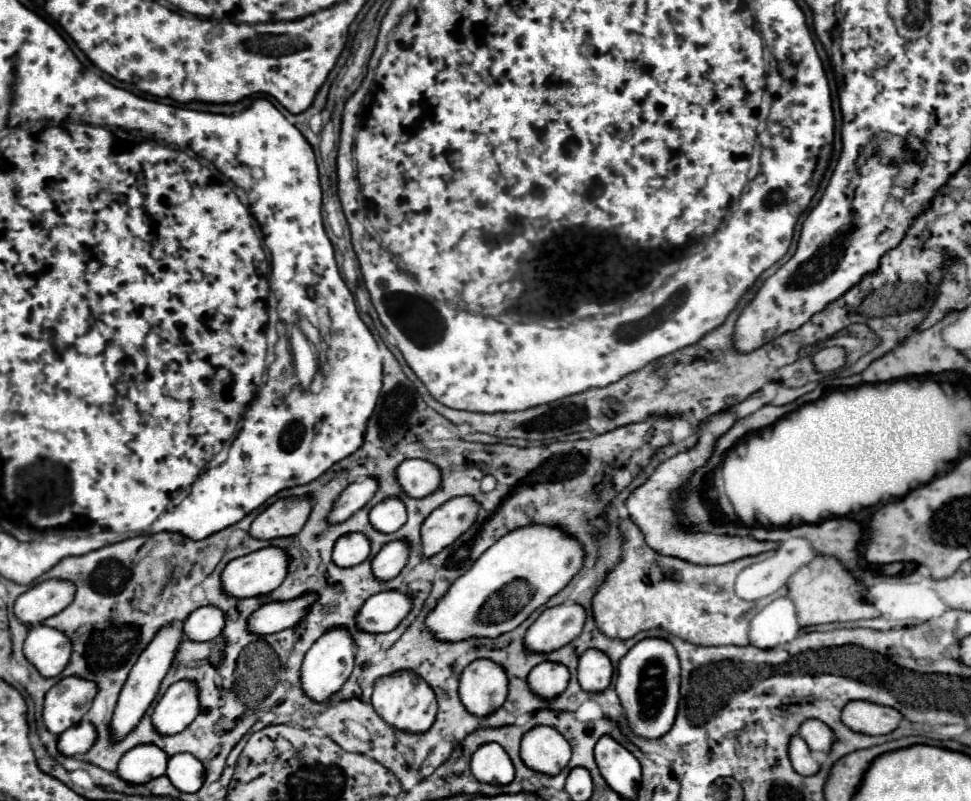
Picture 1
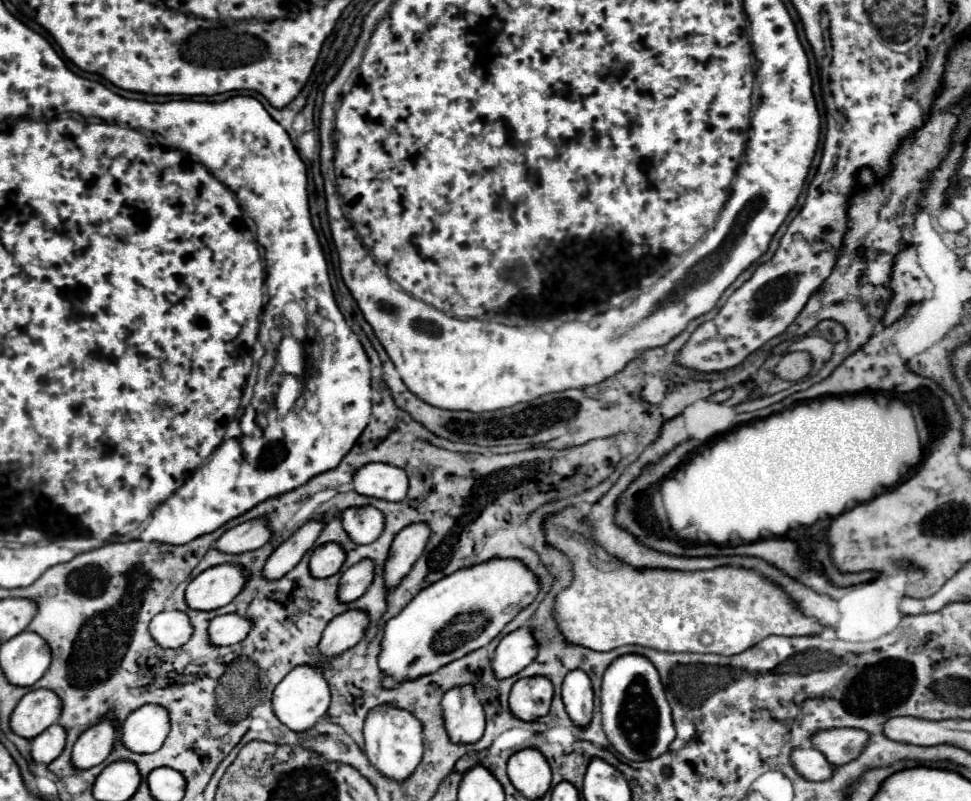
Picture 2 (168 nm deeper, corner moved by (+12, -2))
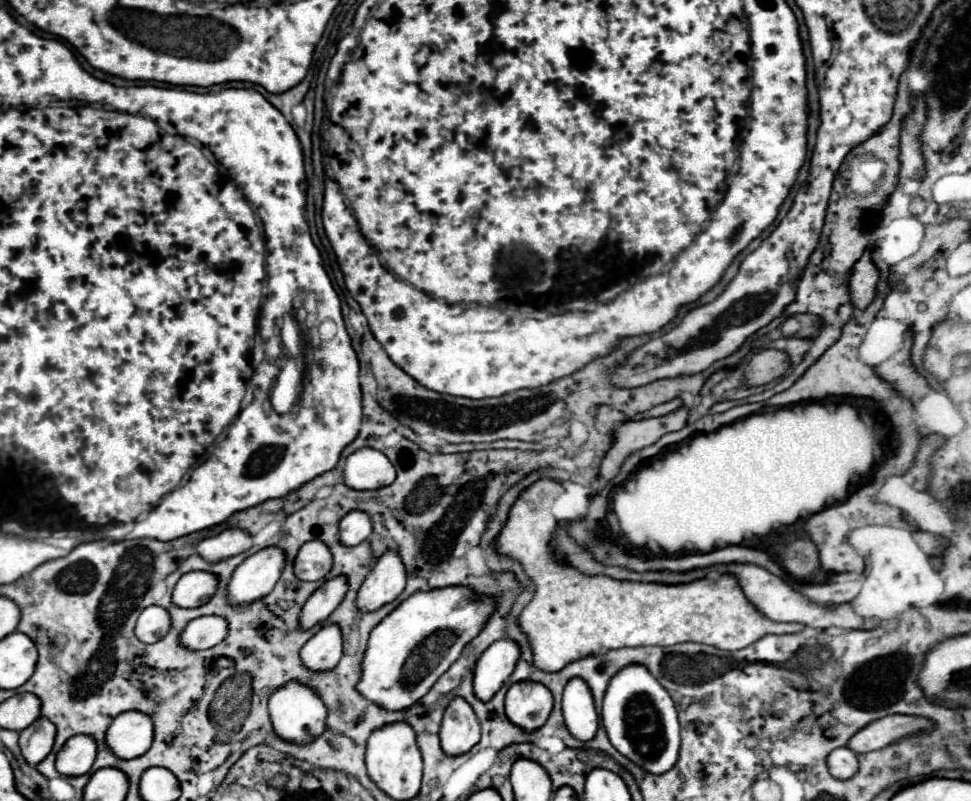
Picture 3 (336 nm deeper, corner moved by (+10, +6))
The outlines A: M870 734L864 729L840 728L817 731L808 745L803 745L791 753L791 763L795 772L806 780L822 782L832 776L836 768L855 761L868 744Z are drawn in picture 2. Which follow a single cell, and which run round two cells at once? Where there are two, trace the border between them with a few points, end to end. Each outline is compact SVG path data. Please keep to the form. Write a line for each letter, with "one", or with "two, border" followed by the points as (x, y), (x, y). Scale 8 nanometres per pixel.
A: two, border (809, 744), (817, 748), (835, 768)

